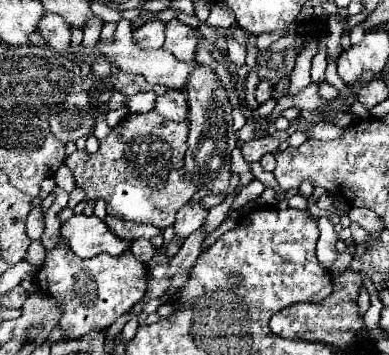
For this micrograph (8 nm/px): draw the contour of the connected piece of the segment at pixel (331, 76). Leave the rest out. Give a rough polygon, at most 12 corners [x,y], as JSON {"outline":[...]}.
{"outline":[[328,62],[325,81],[334,86],[343,98],[348,88],[337,73],[337,64]]}

